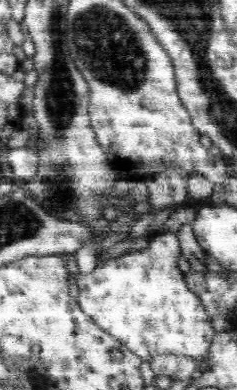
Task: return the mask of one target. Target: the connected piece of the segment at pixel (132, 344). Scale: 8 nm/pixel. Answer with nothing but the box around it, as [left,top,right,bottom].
[76,234,215,361]

